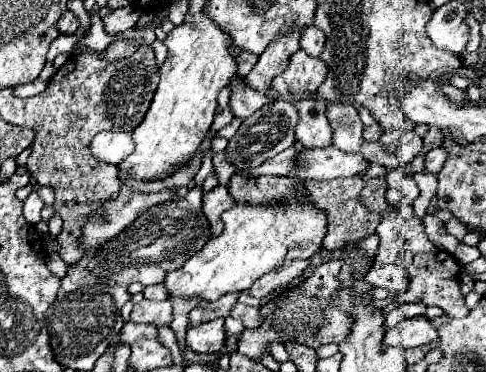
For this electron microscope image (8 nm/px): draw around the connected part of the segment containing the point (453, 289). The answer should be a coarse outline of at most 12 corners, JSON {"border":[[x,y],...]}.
{"border":[[423,227],[399,249],[409,287],[399,303],[437,305],[449,317],[469,309],[459,291],[461,265],[435,247]]}

